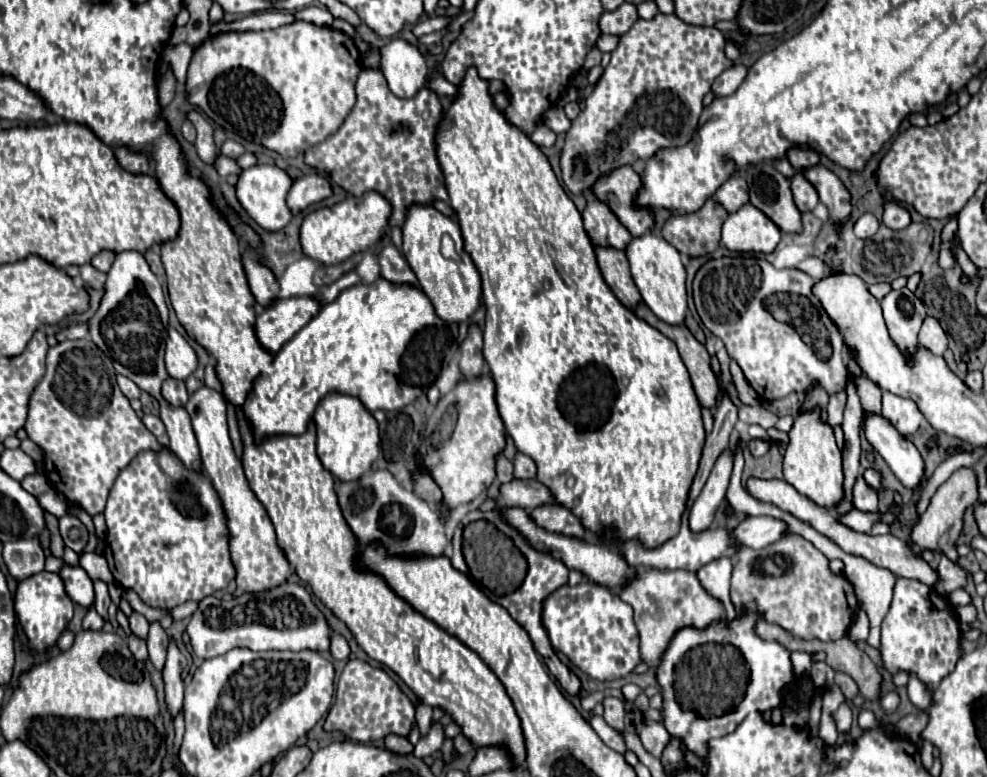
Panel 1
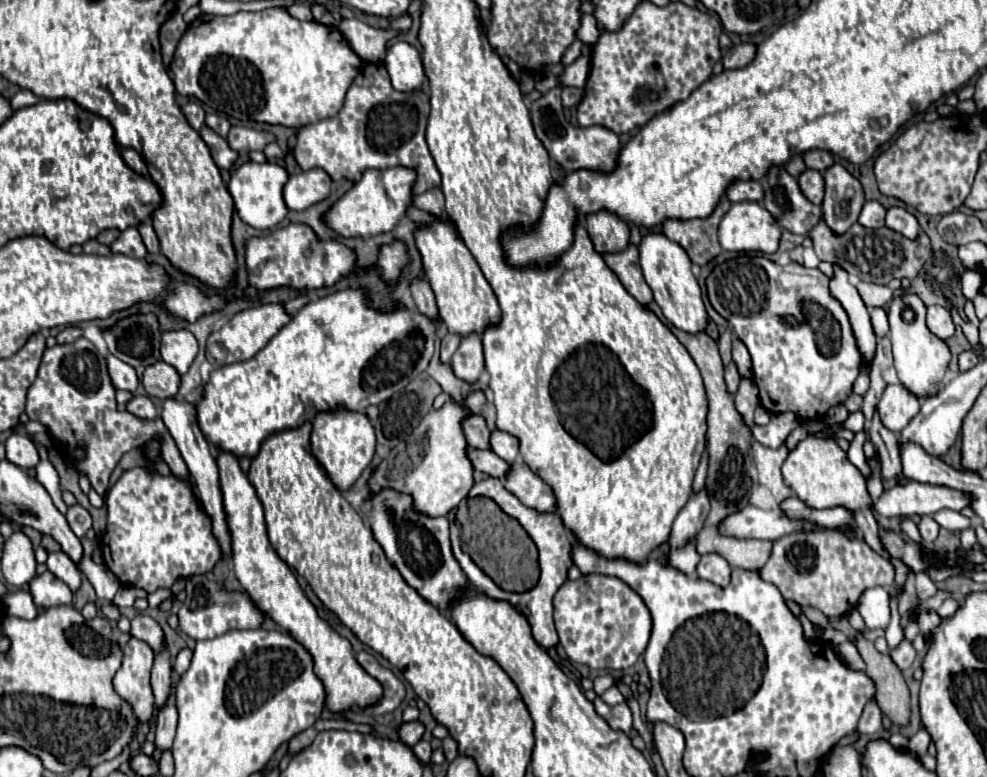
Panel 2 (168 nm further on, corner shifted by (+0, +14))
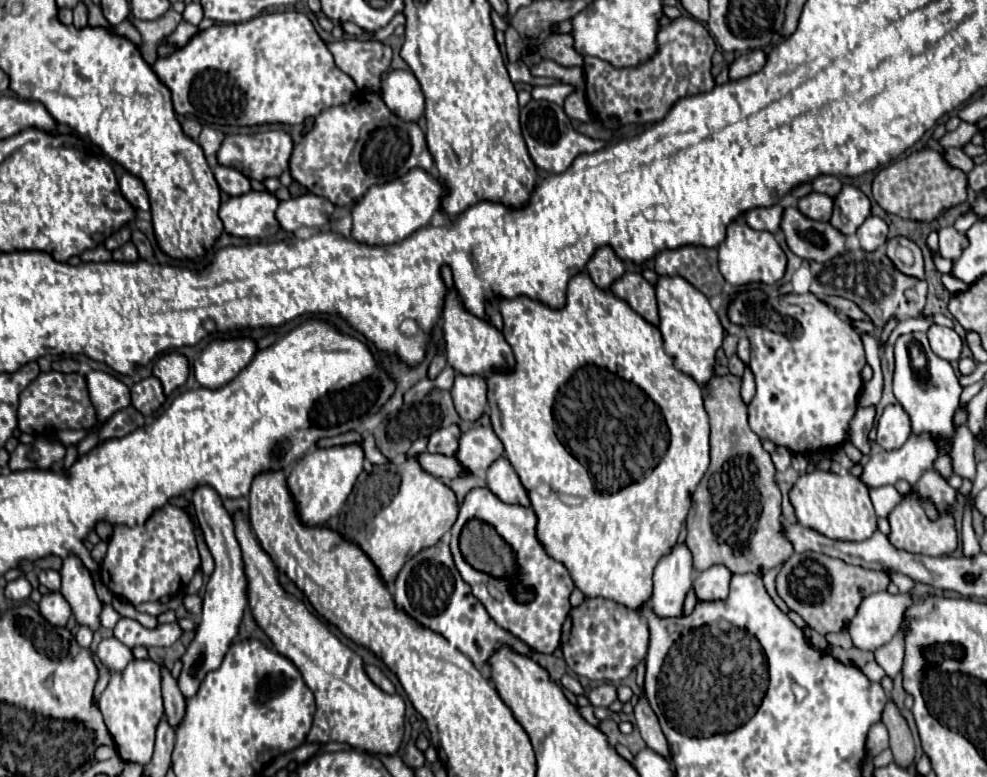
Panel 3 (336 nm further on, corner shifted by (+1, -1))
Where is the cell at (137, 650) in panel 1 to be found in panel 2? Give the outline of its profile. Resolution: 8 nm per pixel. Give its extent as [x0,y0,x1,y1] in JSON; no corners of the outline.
[114,637,154,721]

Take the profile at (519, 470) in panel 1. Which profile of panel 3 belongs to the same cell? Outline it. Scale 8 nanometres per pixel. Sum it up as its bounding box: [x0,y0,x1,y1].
[455,426,503,474]

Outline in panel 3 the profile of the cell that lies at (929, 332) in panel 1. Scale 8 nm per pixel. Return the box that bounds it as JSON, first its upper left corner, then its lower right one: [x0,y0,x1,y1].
[929,326,963,362]

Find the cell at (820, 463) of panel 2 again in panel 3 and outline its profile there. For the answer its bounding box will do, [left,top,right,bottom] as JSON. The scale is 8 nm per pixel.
[791,472,877,542]

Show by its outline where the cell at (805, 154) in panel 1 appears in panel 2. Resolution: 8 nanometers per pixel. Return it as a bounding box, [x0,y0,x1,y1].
[802,149,834,173]

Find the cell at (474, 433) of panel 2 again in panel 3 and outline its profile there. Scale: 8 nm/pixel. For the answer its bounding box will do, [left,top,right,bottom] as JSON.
[427,426,459,456]

